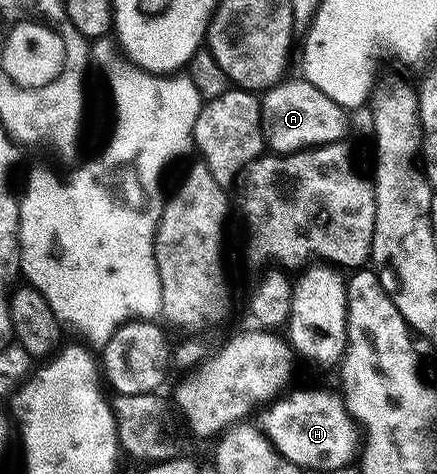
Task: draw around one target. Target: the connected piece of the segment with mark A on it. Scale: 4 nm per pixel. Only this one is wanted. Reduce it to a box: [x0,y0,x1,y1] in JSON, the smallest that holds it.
[260,80,343,154]

